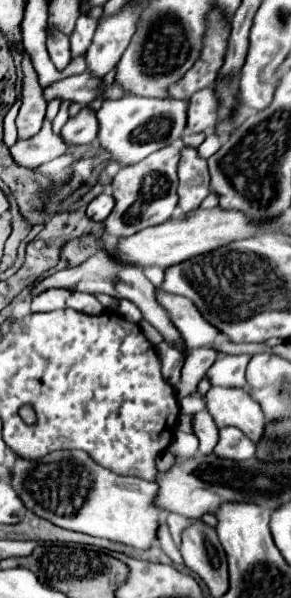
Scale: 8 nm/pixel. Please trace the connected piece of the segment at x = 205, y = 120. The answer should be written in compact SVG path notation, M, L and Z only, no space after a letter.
M212 88L196 92L190 98L190 106L188 106L188 128L206 130L208 126L214 126L216 120L218 120L218 112L216 112Z

